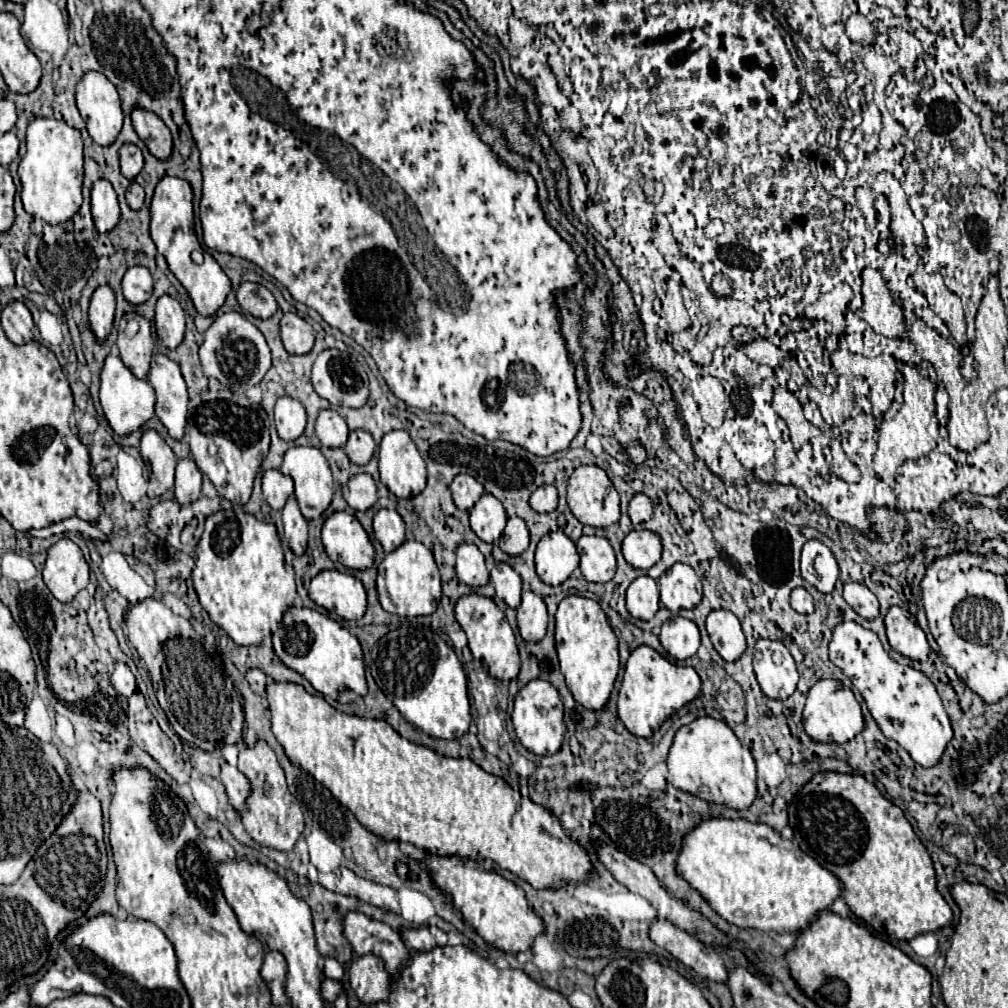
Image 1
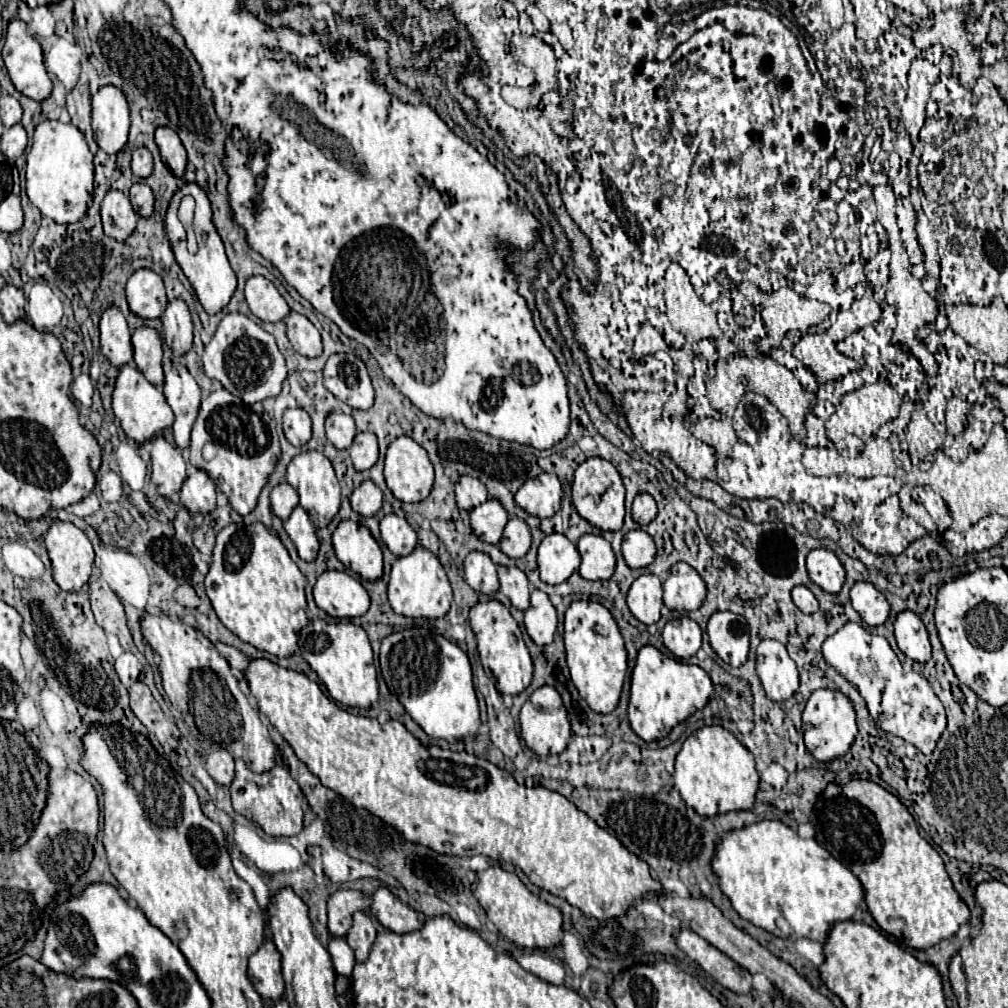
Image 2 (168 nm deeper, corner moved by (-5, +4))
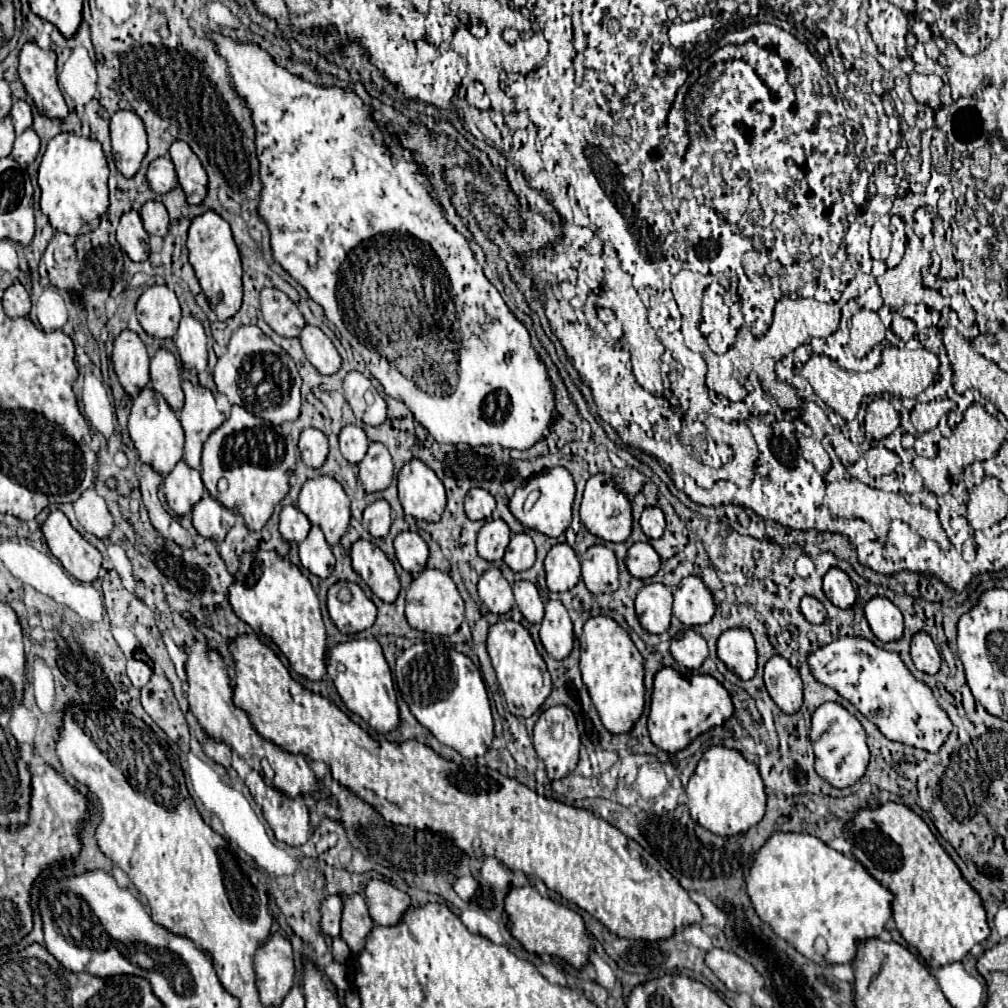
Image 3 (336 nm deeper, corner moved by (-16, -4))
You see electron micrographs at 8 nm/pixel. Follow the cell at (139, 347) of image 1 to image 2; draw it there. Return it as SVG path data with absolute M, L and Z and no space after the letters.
M137 327L131 337L133 343L133 361L137 369L145 375L149 383L153 383L157 389L163 385L163 369L161 369L161 337L153 327Z

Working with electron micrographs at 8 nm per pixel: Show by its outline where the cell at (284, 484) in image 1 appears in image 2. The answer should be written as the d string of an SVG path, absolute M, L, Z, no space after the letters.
M279 483L273 487L271 491L271 509L277 517L281 517L283 521L291 515L293 507L299 503L299 495L295 491L295 487L291 487L289 483Z

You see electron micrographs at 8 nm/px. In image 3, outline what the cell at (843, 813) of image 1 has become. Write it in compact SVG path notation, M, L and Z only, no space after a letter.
M898 803L862 809L848 823L846 833L850 835L852 855L896 895L896 927L932 969L962 961L974 945L988 939L990 927L982 897L962 877L958 865L914 811Z

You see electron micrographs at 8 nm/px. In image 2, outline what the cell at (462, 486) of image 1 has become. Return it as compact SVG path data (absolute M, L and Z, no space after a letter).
M463 475L463 477L457 481L457 485L455 485L455 495L457 495L457 505L459 505L461 509L465 509L465 511L475 509L477 505L481 505L483 501L489 499L487 487L485 487L479 479L475 479L475 477L471 477L471 475Z

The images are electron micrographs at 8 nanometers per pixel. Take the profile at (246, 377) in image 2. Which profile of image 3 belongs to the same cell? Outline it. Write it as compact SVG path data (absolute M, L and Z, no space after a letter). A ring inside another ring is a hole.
M256 325L240 327L228 343L228 351L218 359L214 369L214 383L220 393L224 393L230 405L240 405L248 413L270 421L272 425L282 425L294 421L302 409L300 387L302 379L292 357L272 343ZM264 385L262 391L258 391Z

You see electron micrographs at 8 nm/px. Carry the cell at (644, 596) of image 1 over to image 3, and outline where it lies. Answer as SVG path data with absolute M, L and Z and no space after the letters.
M662 583L644 585L636 595L636 615L650 635L668 631L672 618L672 589Z

